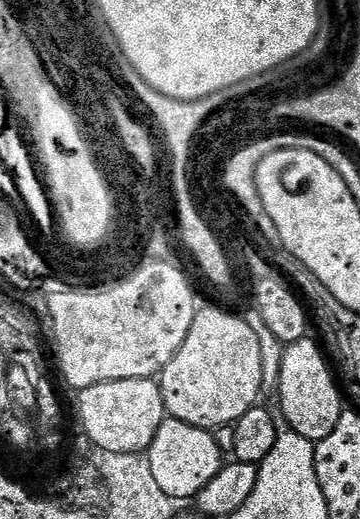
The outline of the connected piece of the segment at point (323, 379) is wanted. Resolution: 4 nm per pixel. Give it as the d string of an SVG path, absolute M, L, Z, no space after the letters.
M304 338L285 348L276 397L279 405L282 406L279 408L286 419L286 427L315 444L328 437L332 429L336 429L336 421L340 421L344 404L342 404L342 395L334 384L334 375L330 372L321 349L312 339Z

